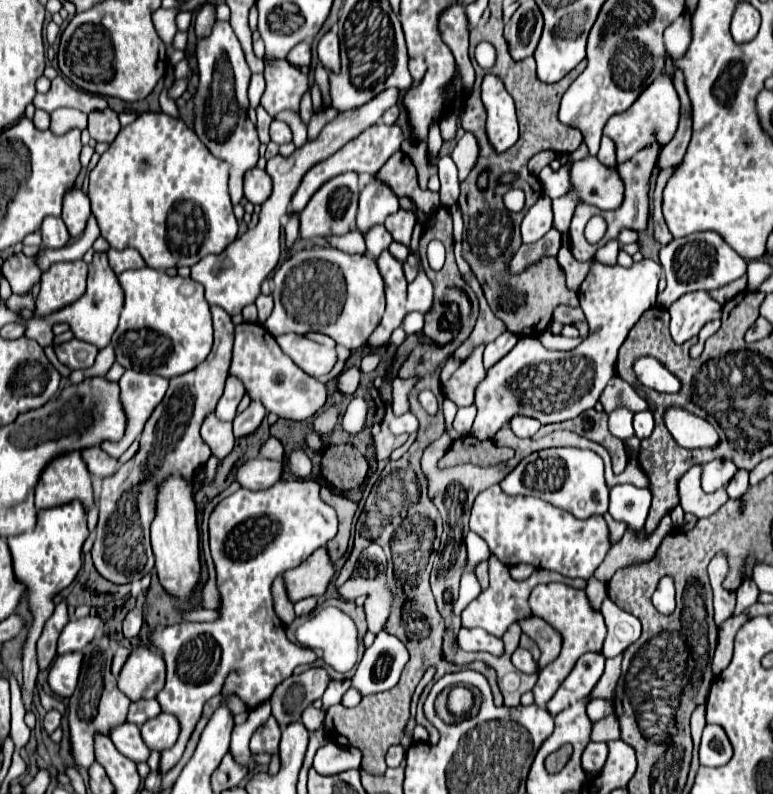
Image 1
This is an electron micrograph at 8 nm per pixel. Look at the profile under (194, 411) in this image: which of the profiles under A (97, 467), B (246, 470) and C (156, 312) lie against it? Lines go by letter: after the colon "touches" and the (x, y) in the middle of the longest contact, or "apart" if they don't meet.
A: touches (109, 476)
B: apart
C: touches (209, 351)

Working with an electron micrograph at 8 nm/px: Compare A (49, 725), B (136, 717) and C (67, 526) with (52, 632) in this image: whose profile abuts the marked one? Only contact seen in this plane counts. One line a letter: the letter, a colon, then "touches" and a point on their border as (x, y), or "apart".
A: apart
B: apart
C: touches (40, 636)

